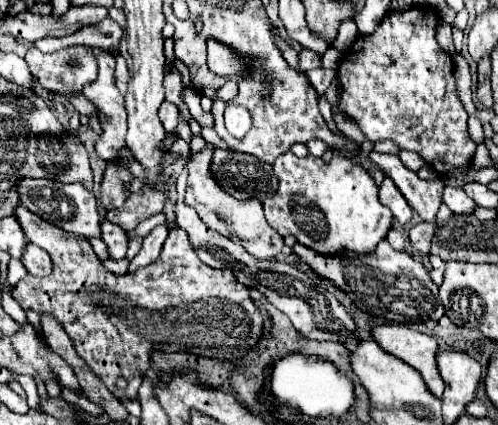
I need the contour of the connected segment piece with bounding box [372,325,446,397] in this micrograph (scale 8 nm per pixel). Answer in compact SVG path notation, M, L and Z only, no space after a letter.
M380 325L372 329L372 337L386 353L412 365L424 377L428 389L436 397L442 397L446 383L438 373L436 365L438 341L432 335L424 335L404 325Z

